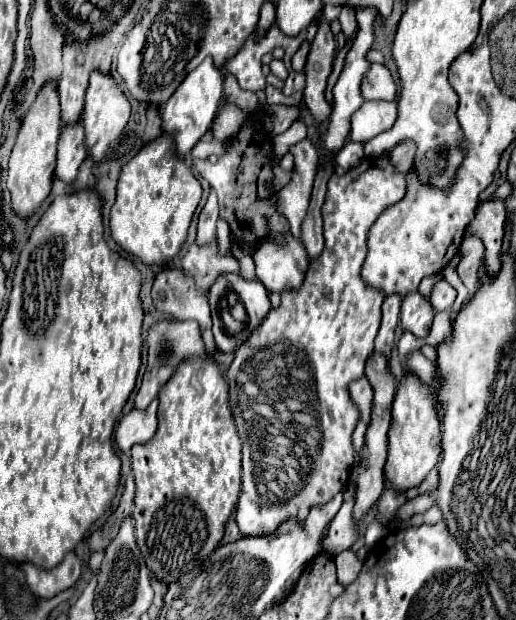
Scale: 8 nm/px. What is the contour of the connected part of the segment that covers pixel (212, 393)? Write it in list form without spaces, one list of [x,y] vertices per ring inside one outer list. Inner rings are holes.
[[[209,357],[185,359],[175,369],[173,377],[159,391],[159,411],[157,411],[157,417],[159,417],[159,427],[157,427],[155,437],[149,443],[141,445],[141,447],[133,447],[133,451],[131,451],[131,469],[133,469],[133,477],[135,477],[135,489],[137,489],[135,491],[135,513],[133,513],[133,519],[135,519],[137,545],[139,545],[141,553],[143,553],[143,557],[145,557],[147,567],[155,573],[155,577],[159,581],[173,583],[173,581],[179,579],[179,575],[183,571],[189,571],[193,565],[197,569],[211,555],[211,551],[217,549],[217,545],[221,541],[223,527],[229,521],[229,517],[233,515],[237,499],[239,499],[239,491],[241,491],[241,441],[239,441],[239,435],[235,431],[235,423],[233,423],[229,401],[227,401],[227,381],[225,381],[219,365],[213,359],[209,359]]]

